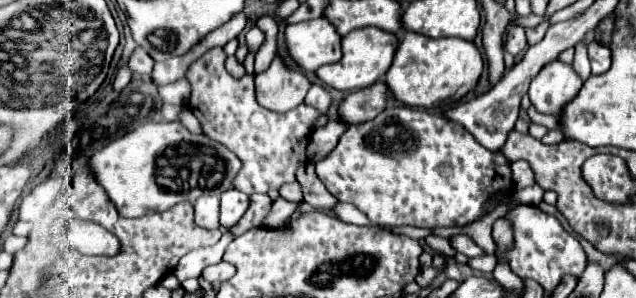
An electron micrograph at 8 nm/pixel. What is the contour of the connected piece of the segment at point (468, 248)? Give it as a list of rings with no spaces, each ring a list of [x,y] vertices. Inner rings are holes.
[[[464,234],[450,236],[450,244],[460,254],[472,258],[472,256],[482,256],[484,250],[480,250],[478,244],[474,244],[474,241]]]

